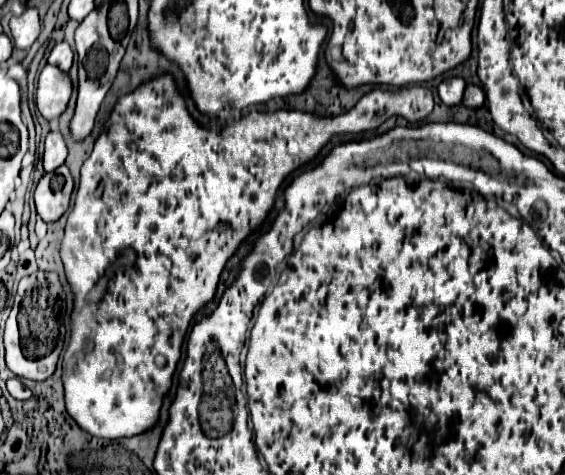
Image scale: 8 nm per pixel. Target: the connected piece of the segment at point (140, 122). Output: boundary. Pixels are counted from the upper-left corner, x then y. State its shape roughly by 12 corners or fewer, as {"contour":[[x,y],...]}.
{"contour":[[172,74],[124,94],[60,258],[64,402],[96,438],[160,420],[192,318],[338,116],[204,128]]}

